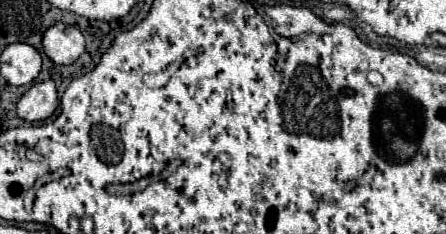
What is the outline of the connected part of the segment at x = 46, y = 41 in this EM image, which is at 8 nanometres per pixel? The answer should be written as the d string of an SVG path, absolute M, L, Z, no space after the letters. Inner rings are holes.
M59 22L43 34L43 50L55 64L73 64L85 50L85 38L79 28Z

